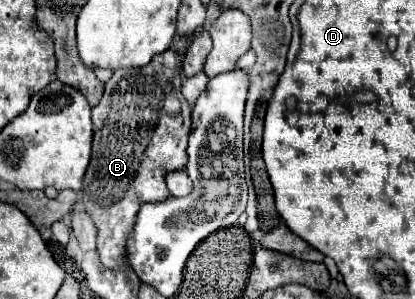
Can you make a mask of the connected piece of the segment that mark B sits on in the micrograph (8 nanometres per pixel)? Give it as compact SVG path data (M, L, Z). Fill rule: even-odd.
M175 38L171 44L171 50L155 56L149 62L149 66L113 72L113 76L105 84L101 102L93 108L95 136L93 136L91 164L83 180L83 206L85 206L85 212L97 224L97 230L99 230L97 250L99 250L101 262L107 268L123 266L127 262L127 238L133 230L139 206L143 202L161 202L163 198L169 198L171 194L165 184L167 172L185 170L187 166L185 148L187 148L187 138L191 132L191 118L189 118L191 106L181 94L181 82L183 82L181 62L185 58L189 44L191 44L191 38Z

